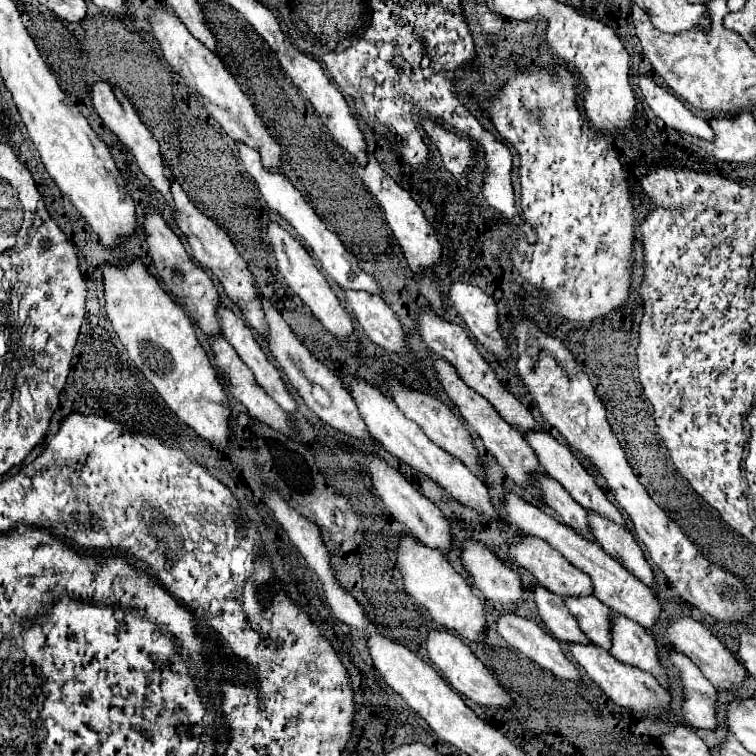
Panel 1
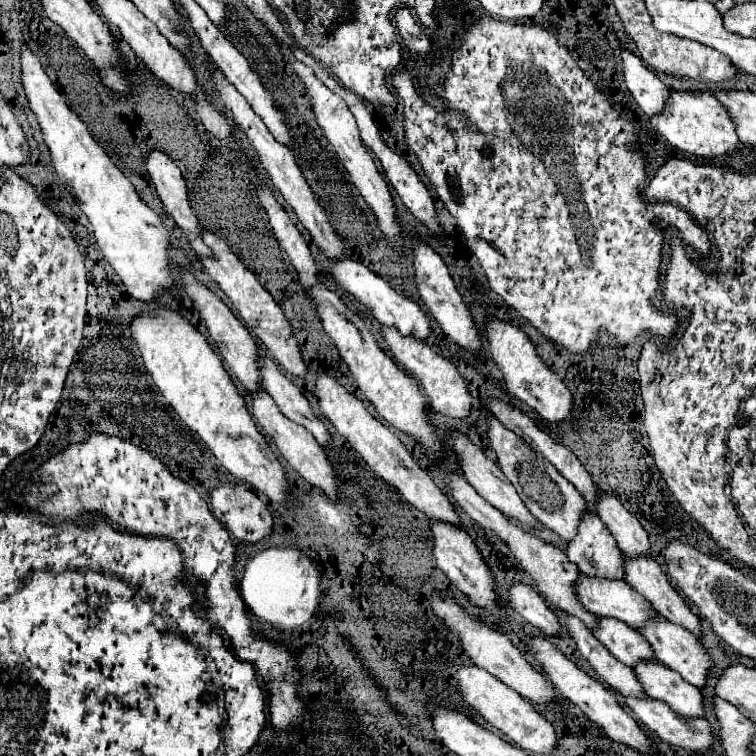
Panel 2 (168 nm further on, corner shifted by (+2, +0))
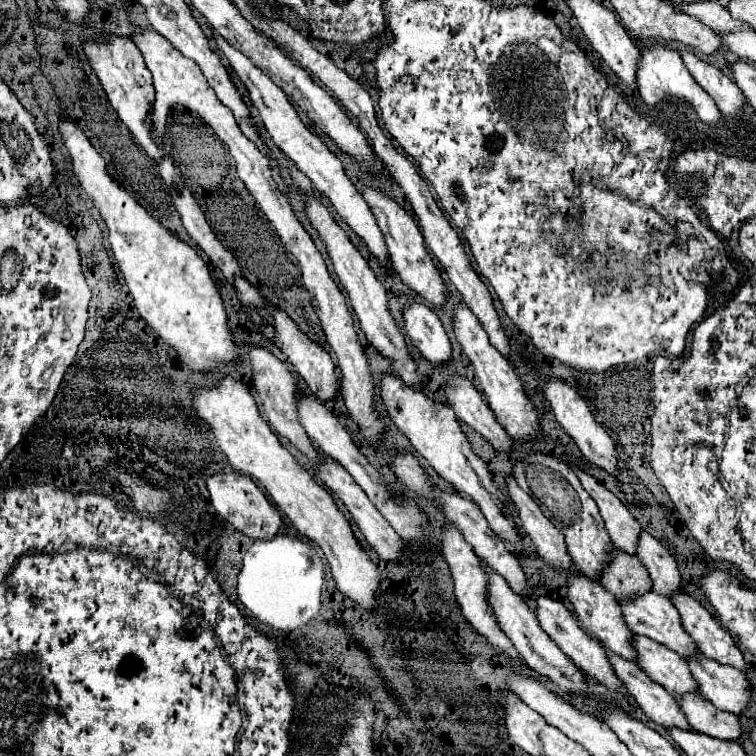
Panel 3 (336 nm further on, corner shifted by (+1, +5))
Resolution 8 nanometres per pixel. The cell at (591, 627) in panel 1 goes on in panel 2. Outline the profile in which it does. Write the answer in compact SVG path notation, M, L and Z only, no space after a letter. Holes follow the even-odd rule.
M602 617L602 621L592 633L598 641L602 641L602 645L606 645L606 649L618 661L626 663L628 667L634 667L636 663L642 663L642 661L656 661L654 649L644 639L644 635L638 631L632 631L618 619Z

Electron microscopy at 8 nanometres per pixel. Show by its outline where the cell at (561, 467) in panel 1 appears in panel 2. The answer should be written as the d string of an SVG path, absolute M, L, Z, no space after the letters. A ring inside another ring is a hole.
M602 493L598 499L598 515L618 541L620 551L626 557L652 557L650 539L638 519L624 509L624 505L612 495Z

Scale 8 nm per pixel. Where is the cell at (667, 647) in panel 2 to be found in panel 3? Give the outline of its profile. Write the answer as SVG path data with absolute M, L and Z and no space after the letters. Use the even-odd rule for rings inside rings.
M703 654L687 658L687 666L699 684L699 692L719 710L741 714L745 704L751 702L749 682L741 670Z

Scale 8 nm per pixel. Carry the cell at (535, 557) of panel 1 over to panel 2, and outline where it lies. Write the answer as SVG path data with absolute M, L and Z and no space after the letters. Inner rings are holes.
M580 575L576 591L578 591L580 603L588 611L592 611L600 617L618 619L618 621L626 623L628 627L632 627L634 631L640 631L650 619L660 617L660 613L642 595L638 595L626 581L608 581L608 579L596 579L596 577L588 577L588 575Z

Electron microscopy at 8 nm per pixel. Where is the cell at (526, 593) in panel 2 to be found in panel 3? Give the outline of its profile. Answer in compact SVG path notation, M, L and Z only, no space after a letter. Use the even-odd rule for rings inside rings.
M539 596L537 598L537 620L539 620L539 626L547 632L547 636L589 676L593 676L595 680L603 682L607 688L611 690L619 690L619 692L625 692L621 688L621 682L613 676L613 670L611 670L611 664L605 656L605 650L601 648L601 644L587 636L581 628L579 628L579 622L575 620L575 616L571 616L571 612L559 602L559 600L553 600L549 596Z

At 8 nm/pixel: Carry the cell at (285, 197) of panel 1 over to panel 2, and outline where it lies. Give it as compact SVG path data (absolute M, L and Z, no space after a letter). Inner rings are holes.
M340 259L340 261L332 263L332 277L346 291L352 291L352 295L358 297L358 301L370 309L370 313L378 319L378 323L398 329L404 337L414 337L418 341L428 339L428 335L430 335L430 317L426 315L426 311L422 311L420 305L414 303L412 299L396 293L382 277L374 275L362 263L356 263L352 259Z

